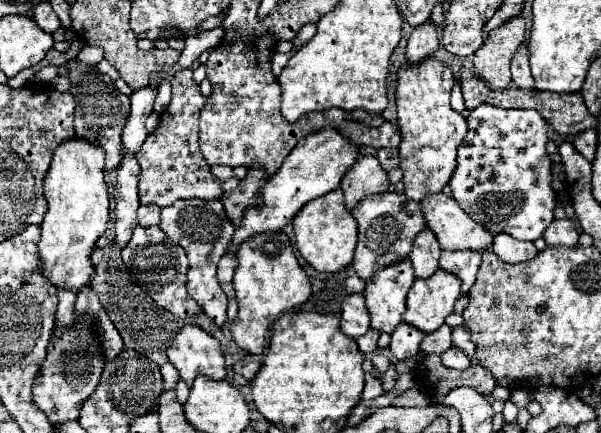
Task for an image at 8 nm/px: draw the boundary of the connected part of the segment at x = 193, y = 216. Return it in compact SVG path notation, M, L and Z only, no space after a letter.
M180 199L162 209L160 229L172 237L178 245L186 249L190 269L188 269L188 295L204 309L204 313L220 327L226 321L226 295L220 289L216 279L216 267L220 257L228 251L232 235L236 227L226 217L222 203L216 201L200 201L200 199Z

